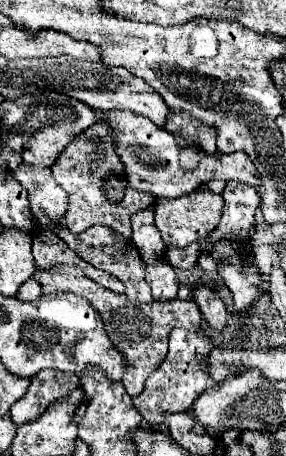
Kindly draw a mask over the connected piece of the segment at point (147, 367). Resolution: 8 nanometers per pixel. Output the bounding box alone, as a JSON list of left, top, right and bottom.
[35,266,201,396]

